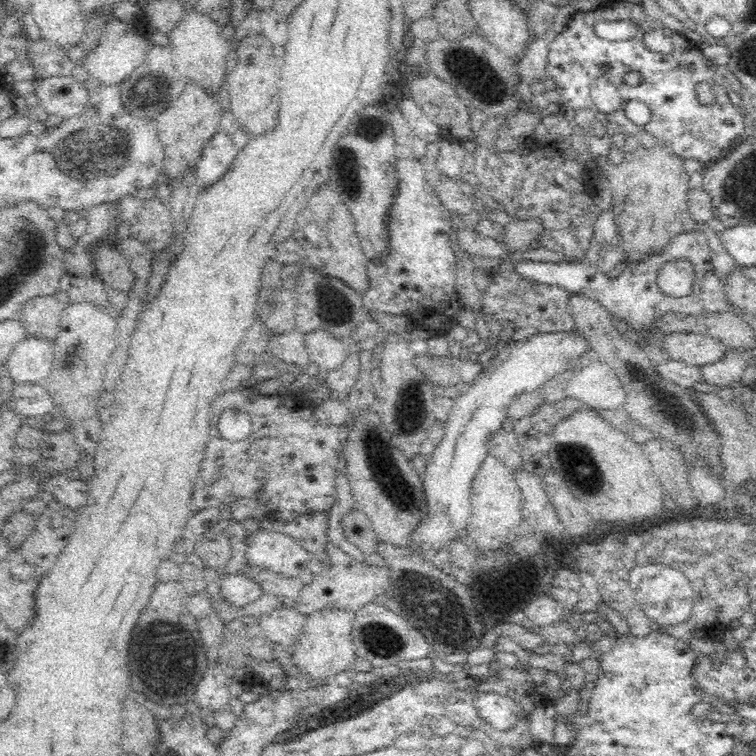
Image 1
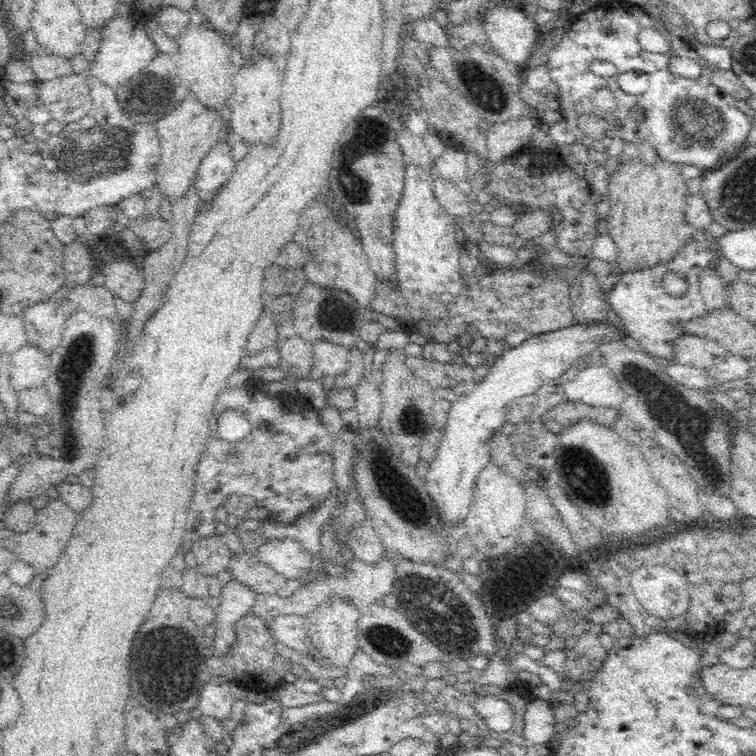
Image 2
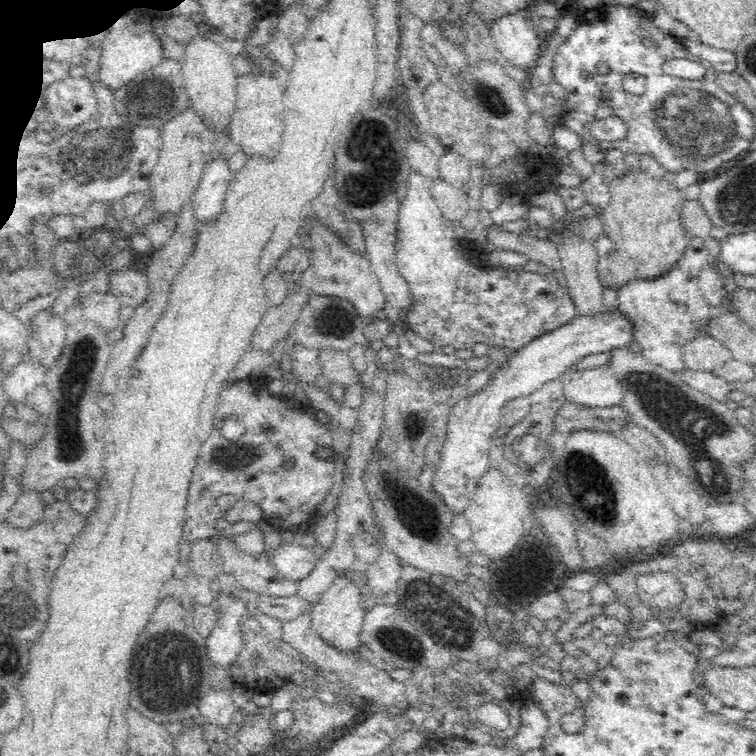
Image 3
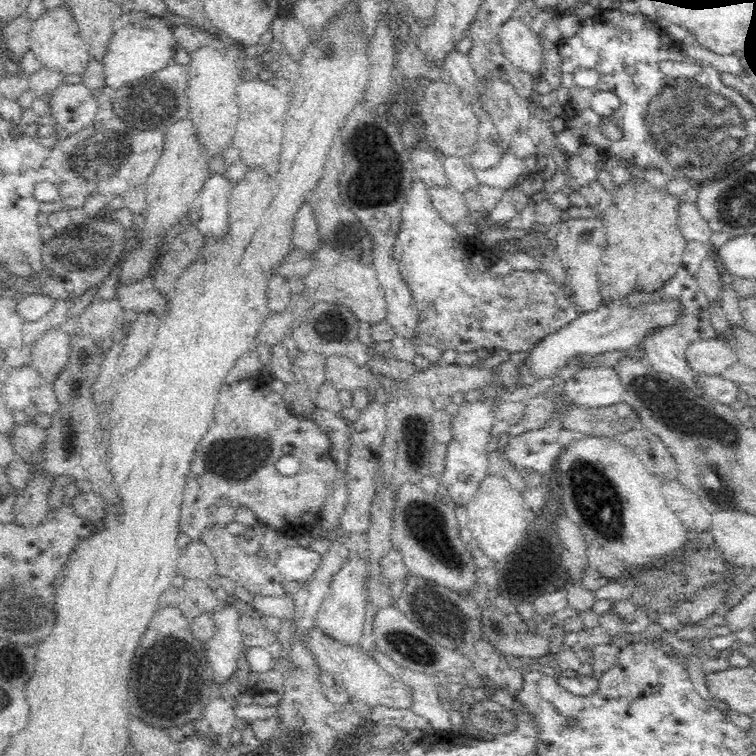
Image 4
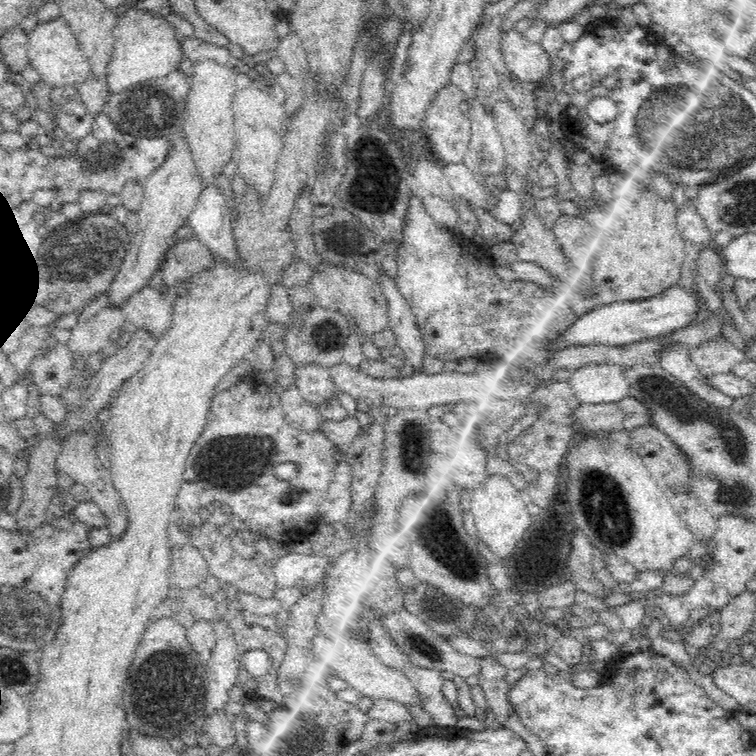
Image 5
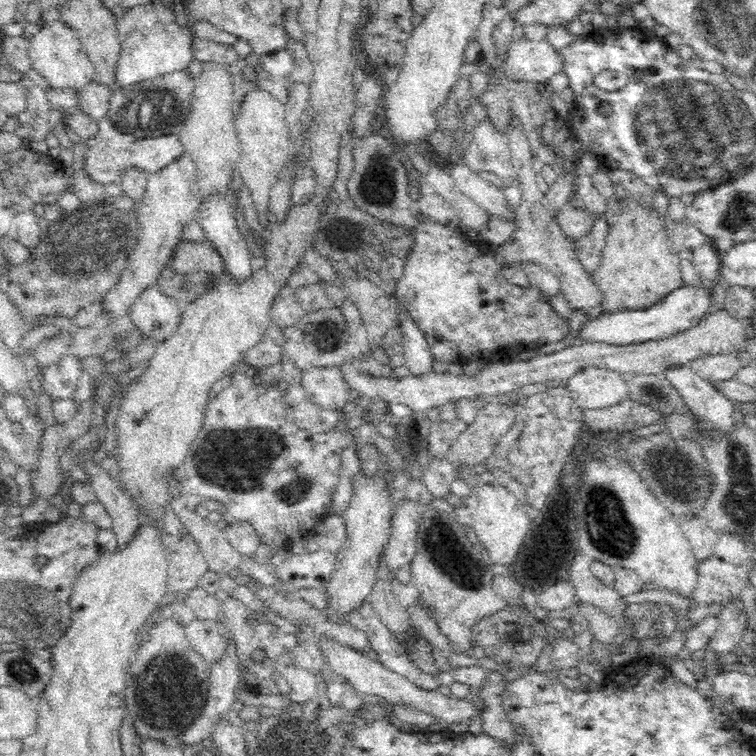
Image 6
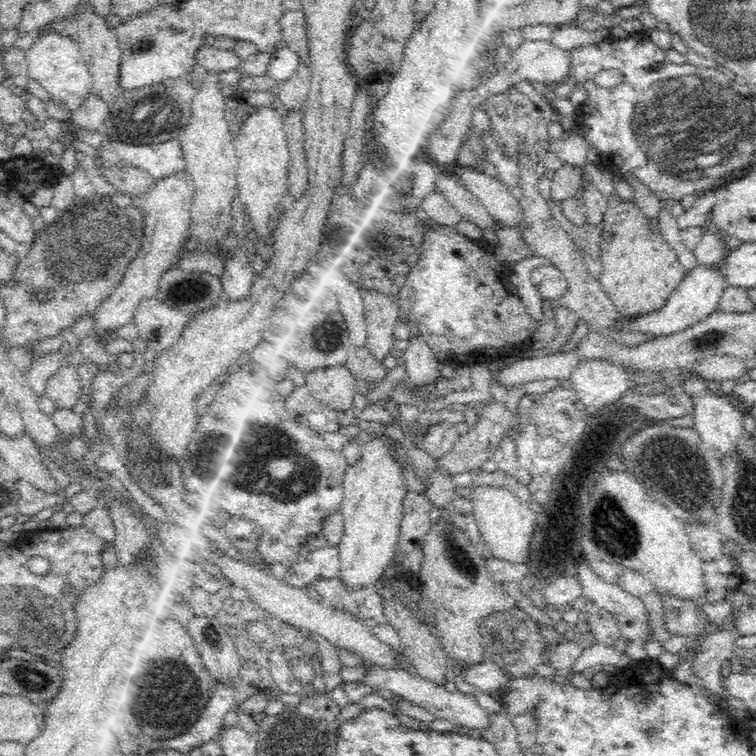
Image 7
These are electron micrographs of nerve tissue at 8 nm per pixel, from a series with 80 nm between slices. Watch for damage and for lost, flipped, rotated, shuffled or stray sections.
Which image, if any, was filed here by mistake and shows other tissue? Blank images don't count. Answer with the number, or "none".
none

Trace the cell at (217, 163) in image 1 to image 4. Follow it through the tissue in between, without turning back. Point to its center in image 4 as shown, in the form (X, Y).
(210, 213)

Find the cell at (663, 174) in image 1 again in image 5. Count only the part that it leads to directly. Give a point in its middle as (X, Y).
(644, 255)

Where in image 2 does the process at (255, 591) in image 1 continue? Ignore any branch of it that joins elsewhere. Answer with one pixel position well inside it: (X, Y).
(236, 599)

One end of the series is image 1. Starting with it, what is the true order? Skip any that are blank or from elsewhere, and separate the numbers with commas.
1, 2, 3, 4, 5, 6, 7

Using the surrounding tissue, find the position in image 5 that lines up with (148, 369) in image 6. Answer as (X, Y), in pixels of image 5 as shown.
(145, 373)

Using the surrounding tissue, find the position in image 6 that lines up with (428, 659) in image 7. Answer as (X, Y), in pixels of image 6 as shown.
(426, 663)

